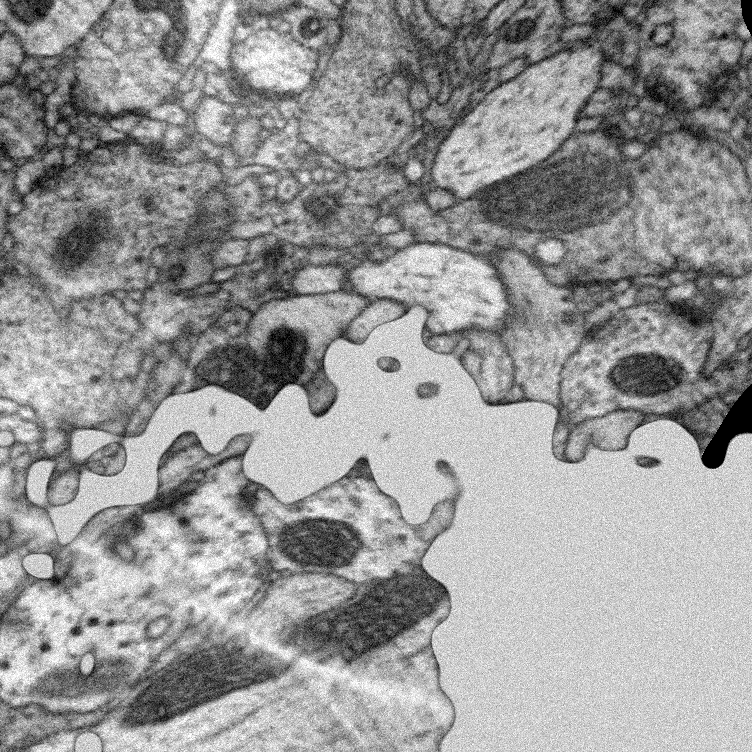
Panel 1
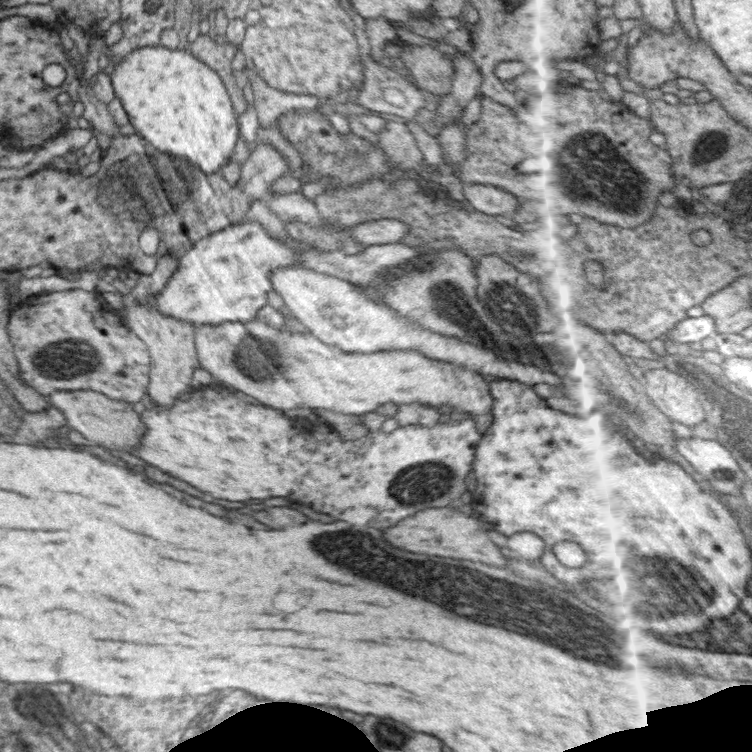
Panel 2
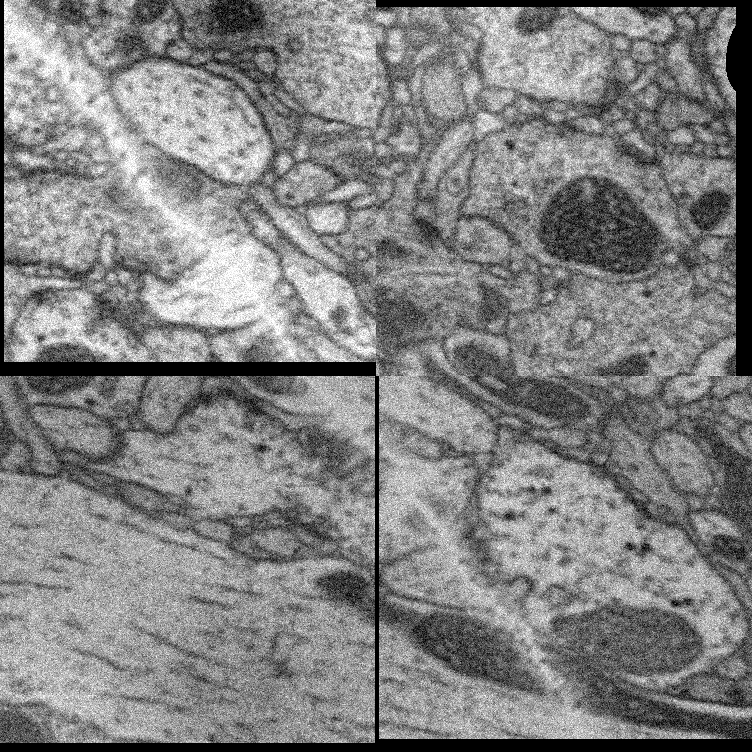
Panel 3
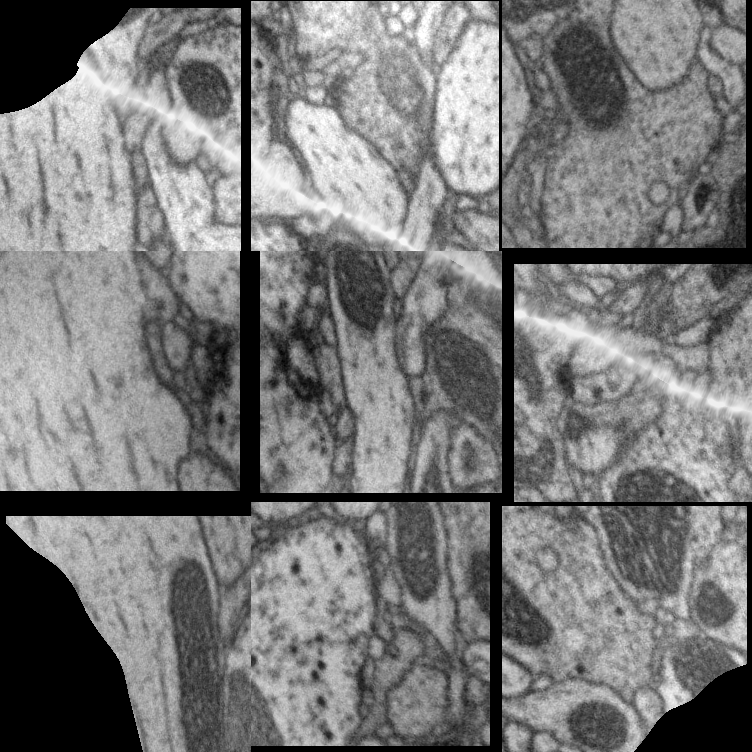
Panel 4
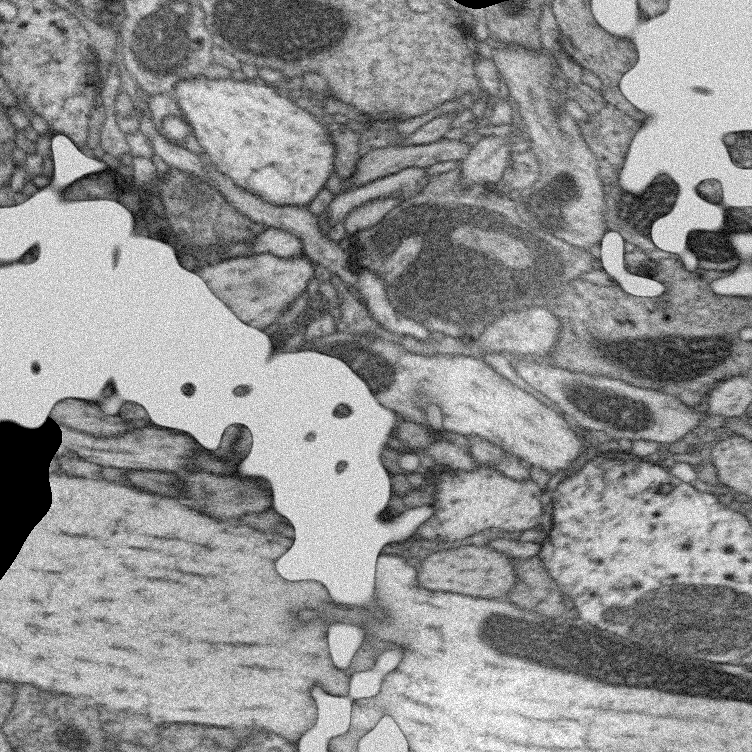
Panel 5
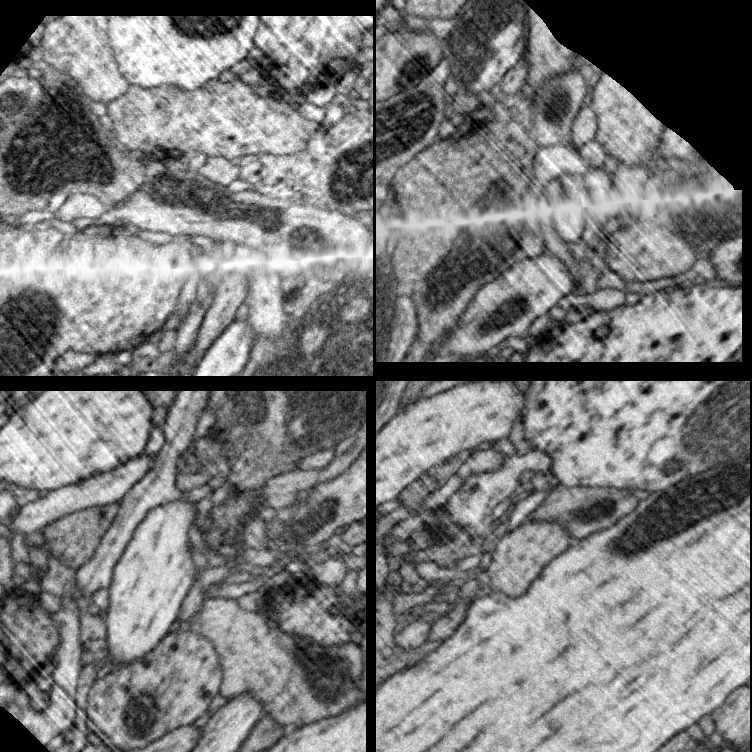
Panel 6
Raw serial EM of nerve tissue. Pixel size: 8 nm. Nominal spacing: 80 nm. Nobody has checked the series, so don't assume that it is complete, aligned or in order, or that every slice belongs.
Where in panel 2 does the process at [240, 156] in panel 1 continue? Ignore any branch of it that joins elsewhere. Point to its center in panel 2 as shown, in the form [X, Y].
[432, 68]

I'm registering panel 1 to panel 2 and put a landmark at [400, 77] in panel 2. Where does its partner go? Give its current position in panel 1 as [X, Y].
[276, 138]

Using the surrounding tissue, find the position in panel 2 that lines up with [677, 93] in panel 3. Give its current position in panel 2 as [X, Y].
[654, 45]

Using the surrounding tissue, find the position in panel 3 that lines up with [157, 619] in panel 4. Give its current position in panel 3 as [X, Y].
[460, 685]

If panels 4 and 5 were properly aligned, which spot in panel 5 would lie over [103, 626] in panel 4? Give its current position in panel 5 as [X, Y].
[469, 731]

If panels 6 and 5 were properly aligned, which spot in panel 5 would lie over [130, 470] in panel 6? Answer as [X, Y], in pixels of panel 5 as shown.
[279, 216]

